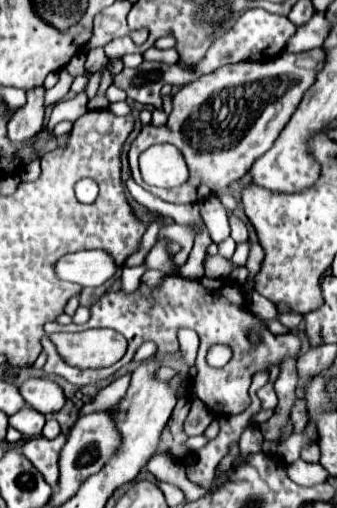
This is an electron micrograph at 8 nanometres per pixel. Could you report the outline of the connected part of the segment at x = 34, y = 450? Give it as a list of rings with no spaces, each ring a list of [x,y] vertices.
[[[61,433],[55,439],[47,437],[33,437],[21,445],[21,453],[37,467],[37,471],[45,477],[45,481],[57,491],[57,479],[59,479],[59,451],[65,445],[67,435]]]

